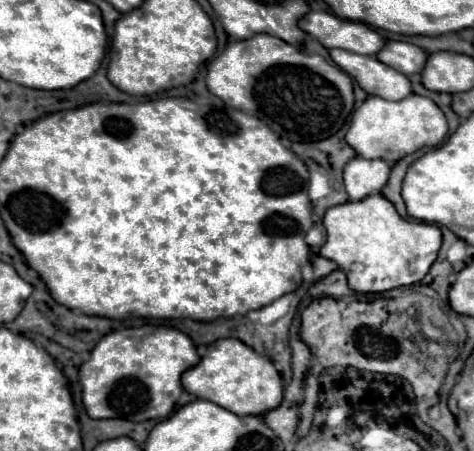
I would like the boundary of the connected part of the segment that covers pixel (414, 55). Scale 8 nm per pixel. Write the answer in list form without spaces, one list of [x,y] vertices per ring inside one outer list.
[[[387,41],[385,47],[377,53],[377,59],[393,69],[399,69],[403,75],[421,73],[423,65],[427,63],[427,53],[407,41]]]

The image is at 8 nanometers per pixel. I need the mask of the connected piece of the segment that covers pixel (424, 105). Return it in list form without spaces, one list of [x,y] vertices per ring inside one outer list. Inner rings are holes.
[[[411,93],[401,101],[387,101],[383,97],[367,97],[365,103],[353,111],[349,131],[345,135],[347,143],[357,151],[359,157],[385,159],[387,163],[397,163],[405,155],[411,155],[423,147],[437,147],[447,135],[447,119],[443,111],[427,97]]]

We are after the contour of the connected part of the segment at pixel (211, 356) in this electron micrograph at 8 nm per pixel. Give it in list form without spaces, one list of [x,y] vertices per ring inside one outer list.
[[[219,339],[219,341],[211,343],[209,353],[199,361],[199,365],[195,365],[195,369],[189,369],[187,373],[183,373],[183,387],[189,393],[193,393],[195,397],[209,399],[209,401],[233,411],[235,415],[265,415],[267,411],[279,407],[279,403],[283,401],[281,375],[275,369],[275,365],[271,363],[271,359],[255,353],[251,347],[241,343],[239,339]]]

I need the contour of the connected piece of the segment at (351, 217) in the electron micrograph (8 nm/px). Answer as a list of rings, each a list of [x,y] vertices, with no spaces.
[[[379,193],[363,201],[347,201],[327,209],[323,225],[327,241],[321,247],[321,255],[335,261],[347,273],[349,287],[361,293],[383,293],[421,281],[437,261],[441,249],[439,227],[405,221],[393,203]]]

